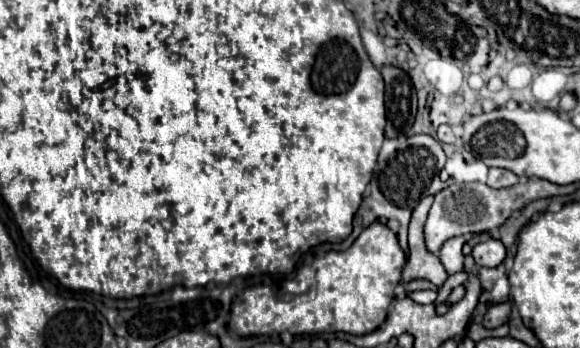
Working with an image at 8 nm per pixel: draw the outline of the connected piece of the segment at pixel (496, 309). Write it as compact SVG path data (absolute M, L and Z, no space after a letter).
M504 301L504 303L492 303L484 315L484 321L482 325L486 329L494 329L494 327L500 327L504 323L508 323L510 319L510 311L512 311L512 303L510 301Z

